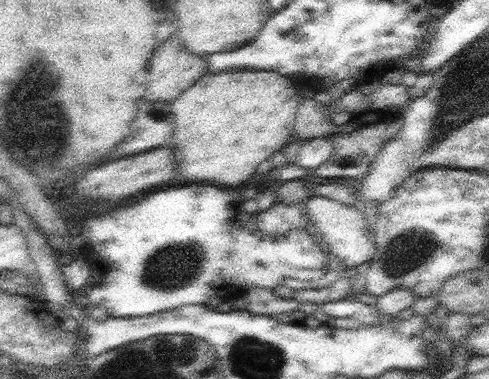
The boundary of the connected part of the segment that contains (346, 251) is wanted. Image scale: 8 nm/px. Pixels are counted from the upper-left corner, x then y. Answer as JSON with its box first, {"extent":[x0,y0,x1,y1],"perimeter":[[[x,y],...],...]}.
{"extent":[307,195,376,270],"perimeter":[[[318,195],[310,197],[307,201],[308,216],[330,246],[332,253],[340,258],[346,268],[359,270],[367,267],[376,254],[376,242],[373,232],[368,232],[368,224],[364,217],[365,210],[360,206],[346,205],[344,200],[336,201]]]}

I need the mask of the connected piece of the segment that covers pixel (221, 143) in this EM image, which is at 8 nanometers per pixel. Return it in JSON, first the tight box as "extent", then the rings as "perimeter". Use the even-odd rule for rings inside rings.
{"extent":[163,68,304,188],"perimeter":[[[235,68],[202,75],[188,90],[185,90],[184,93],[180,94],[178,98],[175,98],[171,102],[175,131],[172,138],[167,140],[163,145],[175,146],[175,155],[179,162],[180,174],[182,174],[182,176],[176,178],[176,184],[182,184],[182,182],[210,183],[226,188],[236,188],[250,182],[249,179],[256,174],[256,168],[258,168],[264,160],[272,157],[274,154],[278,154],[278,152],[283,150],[285,146],[294,139],[293,130],[297,117],[297,110],[303,97],[304,89],[299,88],[293,78],[282,76],[280,73],[271,70]]]}

